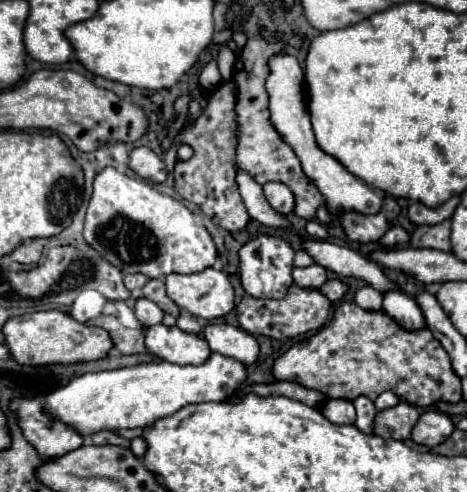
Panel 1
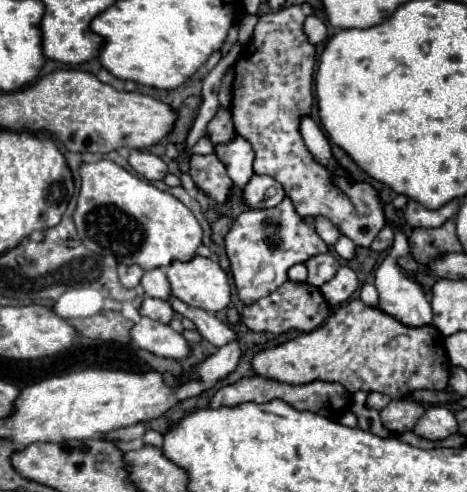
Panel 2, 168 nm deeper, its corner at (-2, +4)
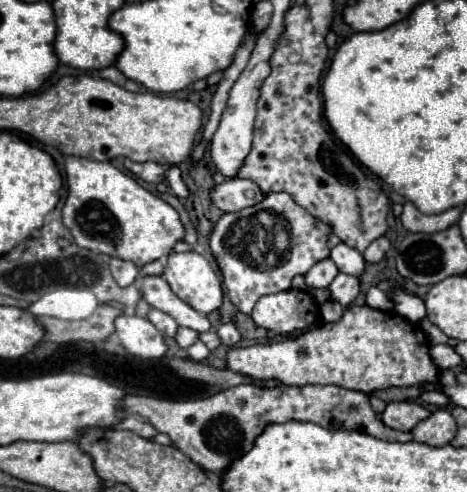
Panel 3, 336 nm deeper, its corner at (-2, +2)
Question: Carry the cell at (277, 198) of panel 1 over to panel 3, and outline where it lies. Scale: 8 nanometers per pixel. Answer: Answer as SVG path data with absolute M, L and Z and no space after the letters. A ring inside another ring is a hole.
M234 177L216 185L210 197L214 205L226 213L226 211L242 211L246 207L252 207L260 203L266 197L266 193L262 193L254 181Z

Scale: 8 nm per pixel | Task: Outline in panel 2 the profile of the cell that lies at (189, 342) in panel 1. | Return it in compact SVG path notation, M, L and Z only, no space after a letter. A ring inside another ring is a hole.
M142 317L130 331L132 345L144 351L150 351L158 357L170 357L170 359L182 359L188 355L188 343L182 337L182 333L176 333L168 325L162 325L160 321Z

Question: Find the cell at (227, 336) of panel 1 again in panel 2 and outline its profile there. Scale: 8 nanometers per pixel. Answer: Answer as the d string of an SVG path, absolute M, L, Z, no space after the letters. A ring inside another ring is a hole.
M170 297L170 305L172 305L172 309L178 315L188 317L196 325L196 329L200 331L200 335L204 339L208 339L216 347L222 347L222 345L238 339L236 333L226 323L222 323L214 313L208 313L208 311L198 309L198 307L192 307L192 305L186 305L186 303L182 303L176 297Z

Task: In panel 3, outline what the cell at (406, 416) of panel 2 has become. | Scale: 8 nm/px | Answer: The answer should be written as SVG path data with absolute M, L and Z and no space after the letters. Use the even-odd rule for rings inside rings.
M400 401L400 403L388 403L386 411L382 413L382 421L384 425L388 425L390 429L396 431L412 431L416 423L420 423L422 419L426 419L430 413L418 405L418 403L410 403L410 401Z

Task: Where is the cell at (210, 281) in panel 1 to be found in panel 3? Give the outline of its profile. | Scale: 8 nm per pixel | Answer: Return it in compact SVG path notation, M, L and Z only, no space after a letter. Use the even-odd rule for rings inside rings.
M196 251L170 253L164 279L182 301L200 313L212 313L222 305L222 281Z

